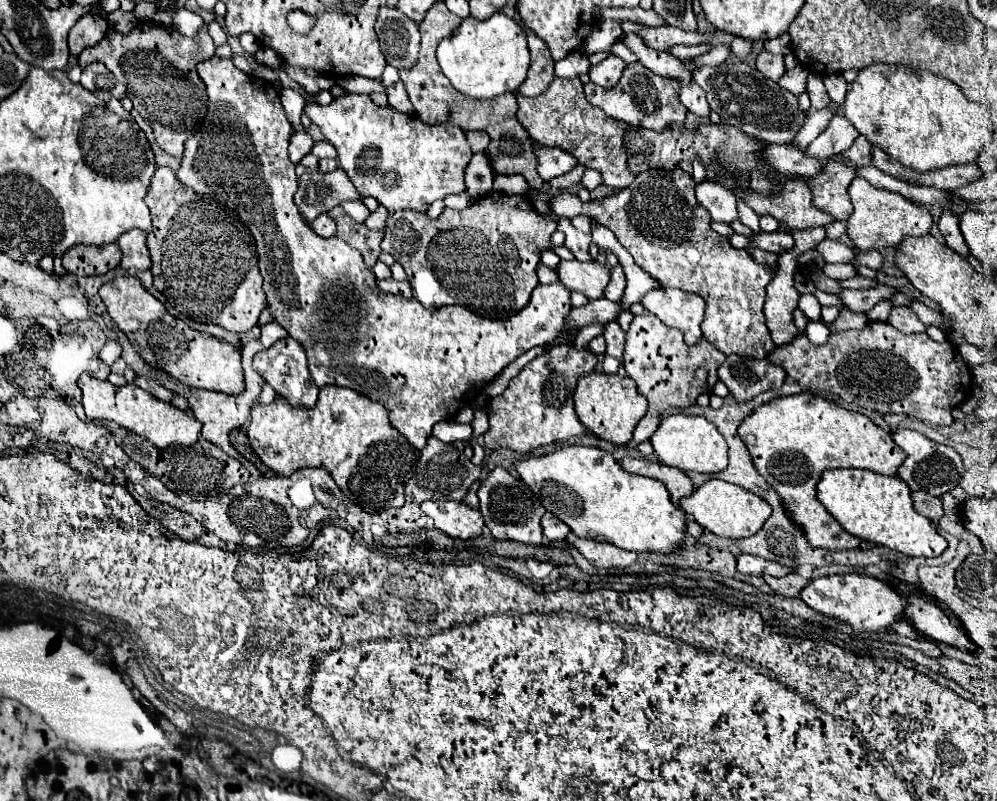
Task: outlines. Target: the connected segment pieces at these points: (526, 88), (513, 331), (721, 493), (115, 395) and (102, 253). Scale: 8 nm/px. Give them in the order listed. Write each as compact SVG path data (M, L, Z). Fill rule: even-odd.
M515 10L513 20L525 30L527 42L529 42L529 52L531 52L531 66L529 66L529 72L527 72L527 80L523 82L523 86L519 86L519 92L525 94L525 96L539 96L547 90L547 86L555 78L555 72L553 72L555 60L551 58L547 44L535 32L531 32L525 26L519 10Z
M219 56L199 62L197 72L207 84L209 108L201 130L187 140L177 178L197 194L211 194L221 204L227 204L249 228L257 244L267 310L273 320L287 328L289 336L303 346L309 360L309 372L319 388L327 384L347 386L373 402L381 402L389 410L391 424L415 448L423 450L427 436L431 436L437 422L453 420L457 410L469 406L473 398L523 352L533 346L551 344L559 336L565 316L571 310L571 292L557 282L547 286L539 284L533 290L529 304L507 320L483 318L463 306L425 308L415 298L405 300L401 296L385 294L377 286L371 268L363 262L361 252L337 236L323 238L315 234L299 216L293 202L297 174L295 164L287 156L287 144L293 130L275 88L265 80L241 72L233 60L223 60ZM379 374L385 378L383 386L379 384Z
M709 480L703 486L699 486L691 496L679 500L679 506L685 514L691 514L705 530L719 534L723 538L749 538L761 530L765 520L771 514L771 506L761 500L757 494L751 494L749 490L723 482L723 480Z
M87 374L79 378L79 388L83 392L83 408L89 420L111 420L119 426L147 438L157 448L167 448L171 444L193 446L201 434L199 420L187 416L183 410L157 400L155 396L147 394L145 390L137 388L135 384L127 386L113 386L107 380L97 380Z
M77 244L69 252L63 254L63 268L77 276L89 274L107 274L121 260L121 252L117 244L107 246L85 246Z

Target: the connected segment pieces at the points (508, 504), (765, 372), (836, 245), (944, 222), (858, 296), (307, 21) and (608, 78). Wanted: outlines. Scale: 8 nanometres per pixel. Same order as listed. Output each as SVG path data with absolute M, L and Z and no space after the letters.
M497 466L491 472L487 472L487 478L485 476L481 478L477 496L481 500L479 510L483 514L483 520L497 540L517 540L523 544L541 546L543 542L541 516L545 514L545 508L521 478L515 478L505 468Z
M727 356L719 366L719 380L729 388L729 396L743 404L767 390L779 390L785 382L785 372L769 360L751 360Z
M825 238L821 244L819 244L819 252L823 254L823 258L827 262L835 262L835 264L845 264L845 262L851 262L853 260L853 252L855 248L849 248L837 240L829 240Z
M943 210L941 218L939 218L939 230L947 242L949 248L953 248L957 254L967 256L967 246L963 244L963 236L959 232L959 216L951 210Z
M877 284L873 288L865 288L865 290L851 290L851 288L843 288L841 290L841 300L855 312L867 312L871 306L875 306L879 300L887 300L893 294L897 294L897 290L893 286L887 284Z
M291 10L289 14L289 26L297 34L309 34L315 26L315 16L301 12L301 10Z
M607 56L603 62L599 62L591 68L589 78L591 78L591 82L595 82L603 88L611 88L619 82L623 68L625 68L623 60L619 60L617 56Z

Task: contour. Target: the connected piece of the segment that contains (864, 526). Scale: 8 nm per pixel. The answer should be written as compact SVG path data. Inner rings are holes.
M825 470L817 484L817 498L841 528L857 538L887 546L907 556L939 556L947 548L947 540L933 528L931 520L915 512L911 490L903 480L899 480L899 476L883 476L871 470Z

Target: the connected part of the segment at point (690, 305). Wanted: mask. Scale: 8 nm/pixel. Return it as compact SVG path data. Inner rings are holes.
M651 290L643 296L641 304L653 312L661 322L677 328L685 334L685 344L693 346L701 336L701 320L705 312L705 302L697 294L683 290Z

